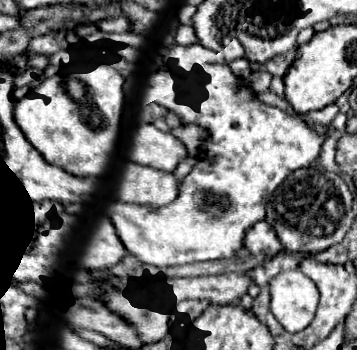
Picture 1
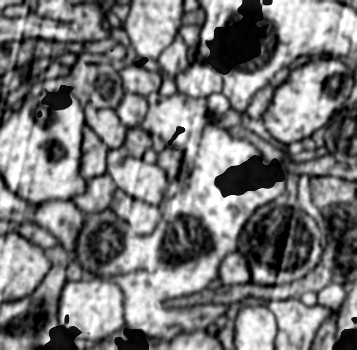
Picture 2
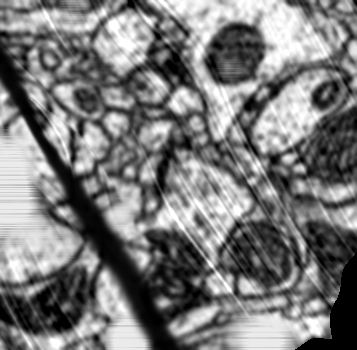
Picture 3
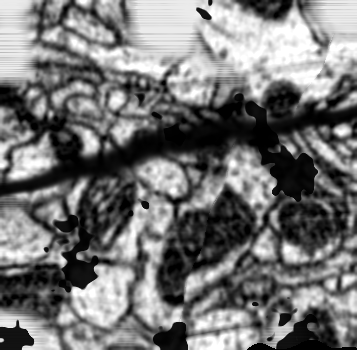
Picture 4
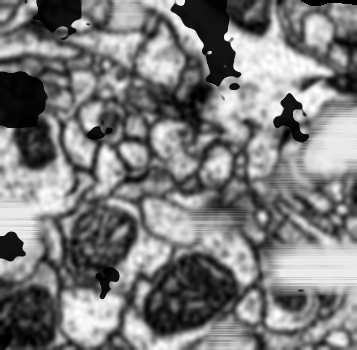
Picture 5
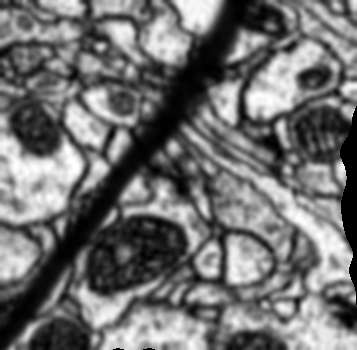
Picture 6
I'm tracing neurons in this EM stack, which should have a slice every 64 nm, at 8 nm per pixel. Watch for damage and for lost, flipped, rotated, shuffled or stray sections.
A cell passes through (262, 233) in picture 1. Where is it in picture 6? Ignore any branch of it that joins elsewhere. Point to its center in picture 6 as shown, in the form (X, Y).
(207, 262)

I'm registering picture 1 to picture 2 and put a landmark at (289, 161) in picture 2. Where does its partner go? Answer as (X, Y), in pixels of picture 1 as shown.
(316, 125)

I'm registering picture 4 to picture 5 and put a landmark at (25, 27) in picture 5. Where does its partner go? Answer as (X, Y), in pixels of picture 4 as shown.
(52, 34)

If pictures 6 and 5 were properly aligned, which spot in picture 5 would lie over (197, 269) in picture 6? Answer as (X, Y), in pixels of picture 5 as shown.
(244, 315)

